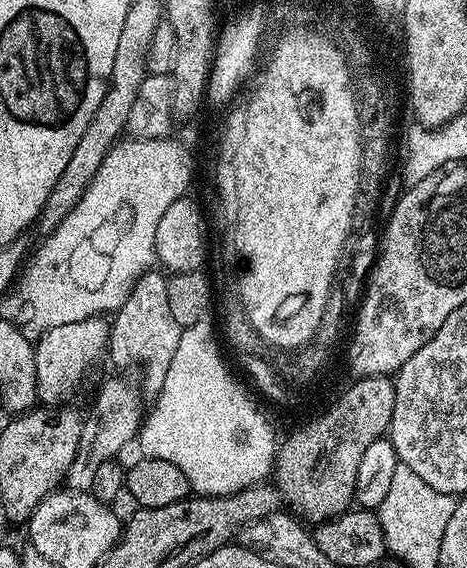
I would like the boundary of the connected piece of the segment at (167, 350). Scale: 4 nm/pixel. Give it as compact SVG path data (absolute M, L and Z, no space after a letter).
M147 271L133 285L121 306L112 314L107 346L107 357L121 369L135 364L136 361L145 361L145 370L139 376L139 385L149 395L156 395L163 387L167 367L171 365L171 355L175 355L175 347L179 347L183 328L175 323L171 315L171 303L167 300L169 283L166 274L161 273Z

